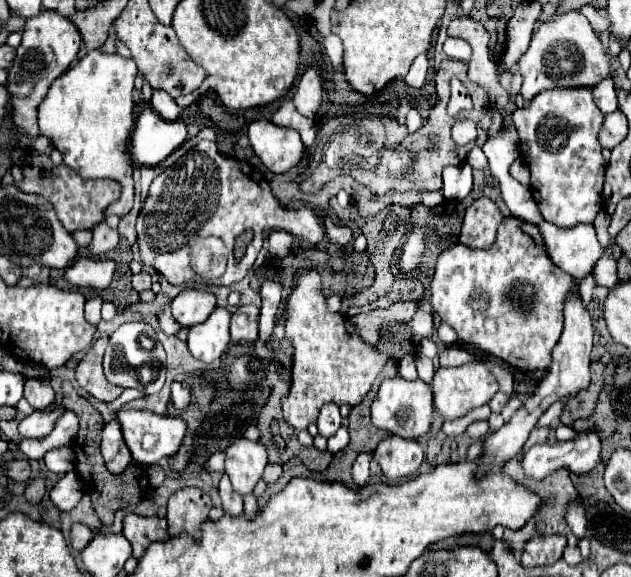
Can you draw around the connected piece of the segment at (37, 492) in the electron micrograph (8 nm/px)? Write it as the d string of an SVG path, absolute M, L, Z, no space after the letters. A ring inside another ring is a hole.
M34 478L34 480L30 480L30 482L26 484L24 496L26 496L26 500L28 500L30 504L38 504L38 502L42 500L44 492L46 492L46 482L44 482L42 478Z

